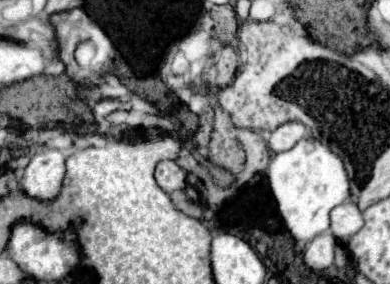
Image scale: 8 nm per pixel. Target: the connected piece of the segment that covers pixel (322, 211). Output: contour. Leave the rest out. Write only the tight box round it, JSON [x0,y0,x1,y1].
[267,135,349,243]

